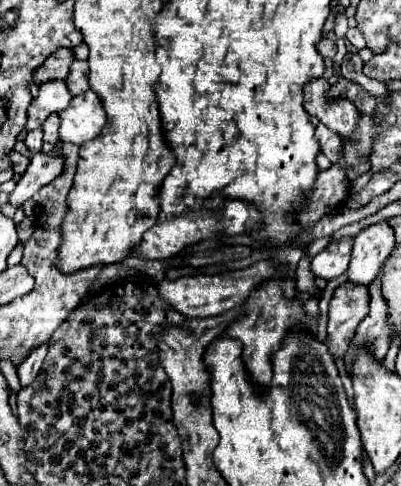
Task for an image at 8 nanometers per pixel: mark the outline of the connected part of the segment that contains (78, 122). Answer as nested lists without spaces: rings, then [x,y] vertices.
[[[85,91],[79,97],[73,97],[69,107],[59,113],[61,127],[59,139],[63,143],[83,145],[85,141],[95,139],[103,125],[107,123],[107,115],[99,103],[99,97],[91,91]]]

